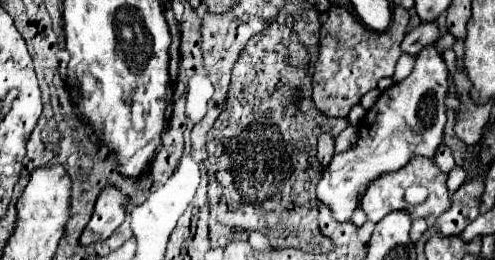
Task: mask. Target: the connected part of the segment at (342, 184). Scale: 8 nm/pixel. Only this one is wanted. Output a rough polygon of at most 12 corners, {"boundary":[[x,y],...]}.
{"boundary":[[434,46],[384,90],[316,186],[338,222],[382,172],[434,158],[448,68]]}

